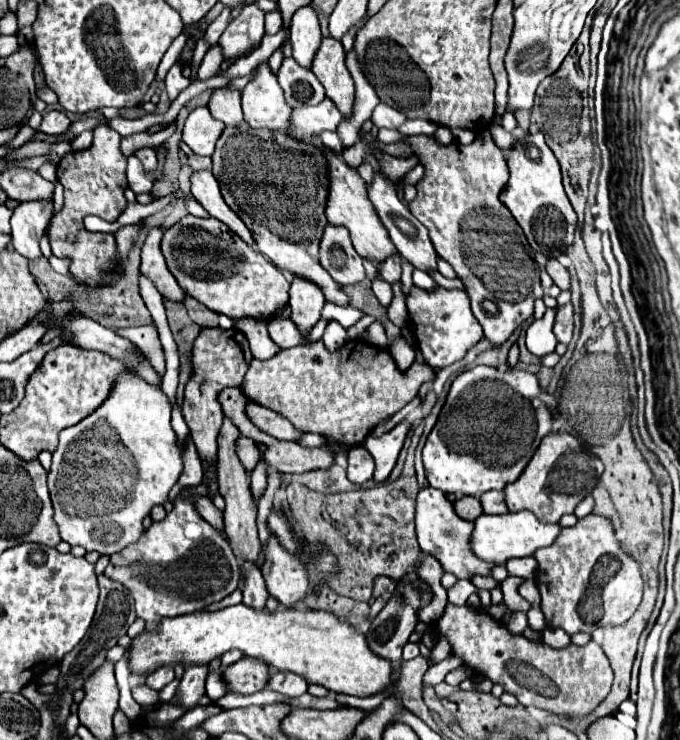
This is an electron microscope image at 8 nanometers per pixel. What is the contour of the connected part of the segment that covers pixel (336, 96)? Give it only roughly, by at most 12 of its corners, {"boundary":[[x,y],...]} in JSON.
{"boundary":[[324,38],[312,72],[326,96],[352,116],[354,82],[344,48]]}

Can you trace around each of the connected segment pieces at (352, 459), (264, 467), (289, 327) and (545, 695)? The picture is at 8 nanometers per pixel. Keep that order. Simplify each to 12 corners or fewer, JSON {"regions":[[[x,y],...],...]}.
{"regions":[[[362,446],[348,452],[348,480],[372,480],[374,462]],[[262,458],[250,473],[256,502],[266,490],[268,462]],[[290,319],[268,322],[270,338],[280,348],[304,342]],[[446,606],[452,654],[522,706],[584,718],[610,692],[594,642],[554,650]]]}

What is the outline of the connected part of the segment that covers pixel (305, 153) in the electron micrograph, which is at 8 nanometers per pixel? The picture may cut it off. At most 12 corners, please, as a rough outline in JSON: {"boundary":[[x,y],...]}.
{"boundary":[[246,122],[212,164],[278,268],[350,296],[320,266],[330,186],[320,142]]}

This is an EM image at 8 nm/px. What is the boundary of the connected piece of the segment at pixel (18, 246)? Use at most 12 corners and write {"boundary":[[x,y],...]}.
{"boundary":[[20,202],[12,246],[28,260],[42,256],[40,238],[52,202]]}

